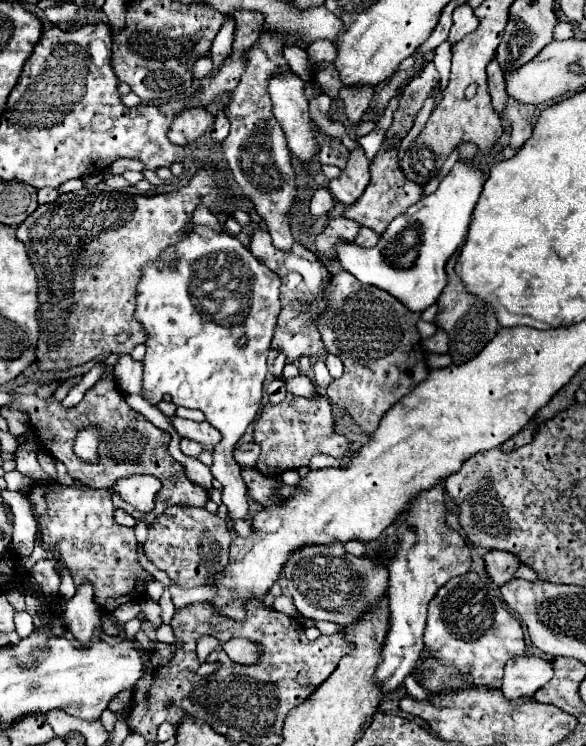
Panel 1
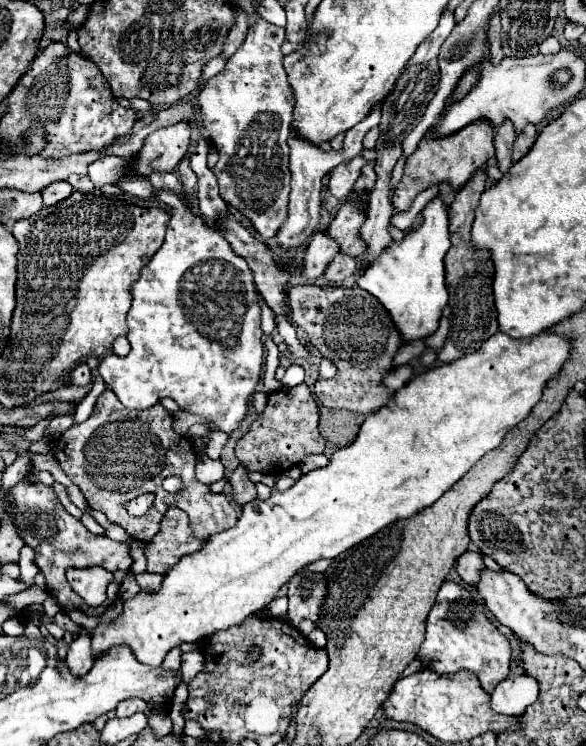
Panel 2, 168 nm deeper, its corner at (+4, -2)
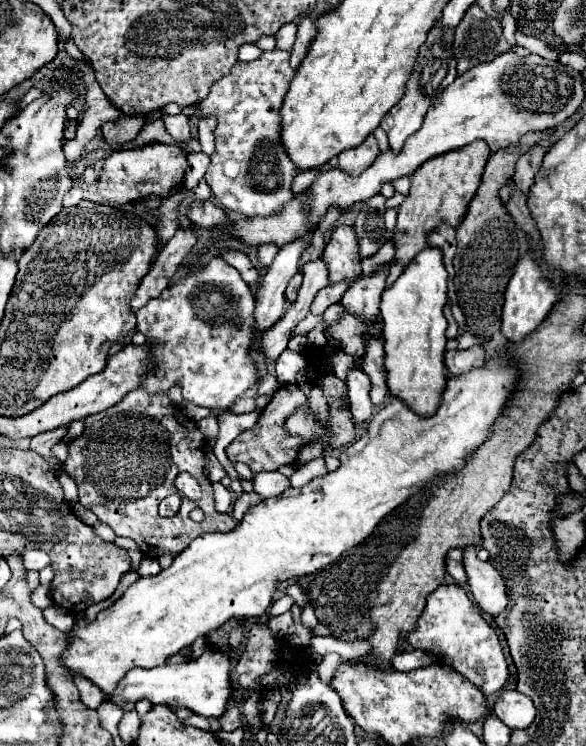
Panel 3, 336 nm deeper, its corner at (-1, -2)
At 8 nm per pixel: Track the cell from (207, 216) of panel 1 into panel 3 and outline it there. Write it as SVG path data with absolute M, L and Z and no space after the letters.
M161 114L161 120L165 124L165 130L177 140L177 142L185 142L191 134L189 134L189 118L185 114L179 116L169 116L169 114Z

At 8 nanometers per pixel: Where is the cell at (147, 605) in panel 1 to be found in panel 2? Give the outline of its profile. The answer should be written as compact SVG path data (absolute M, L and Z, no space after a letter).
M144 572L144 574L138 574L136 576L136 582L140 584L142 590L158 590L162 586L162 576L158 574L150 574L150 572Z

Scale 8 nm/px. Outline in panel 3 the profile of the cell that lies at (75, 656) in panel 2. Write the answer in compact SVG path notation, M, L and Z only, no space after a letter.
M75 678L75 684L77 684L77 688L79 688L79 694L81 694L81 702L87 706L87 708L91 708L91 710L97 710L99 706L101 706L101 702L105 700L105 694L93 684L93 682L89 682L87 678Z

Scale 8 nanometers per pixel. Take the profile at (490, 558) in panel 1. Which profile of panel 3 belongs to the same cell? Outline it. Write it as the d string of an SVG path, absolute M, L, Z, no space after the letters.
M453 548L453 550L447 552L447 556L445 556L445 570L447 570L447 574L453 576L455 582L459 582L459 584L467 582L465 568L463 568L463 550L461 548Z

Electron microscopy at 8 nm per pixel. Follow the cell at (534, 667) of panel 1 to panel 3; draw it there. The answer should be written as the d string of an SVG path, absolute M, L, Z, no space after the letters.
M505 690L493 706L493 714L511 730L527 728L535 718L533 700L517 690Z

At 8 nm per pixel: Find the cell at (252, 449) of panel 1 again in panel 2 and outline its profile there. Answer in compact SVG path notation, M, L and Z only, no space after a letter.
M238 464L238 468L232 472L230 484L232 484L234 500L236 500L240 506L256 498L256 486L254 486L254 482L248 478L248 470L246 470L244 464Z

